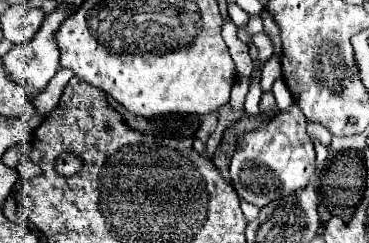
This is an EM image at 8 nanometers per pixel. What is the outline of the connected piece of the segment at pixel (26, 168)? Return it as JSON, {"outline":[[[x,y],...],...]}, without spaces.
{"outline":[[[24,157],[24,161],[20,161],[20,165],[18,165],[18,173],[20,173],[20,177],[24,177],[24,179],[31,179],[40,175],[42,170],[32,162],[30,157]]]}

